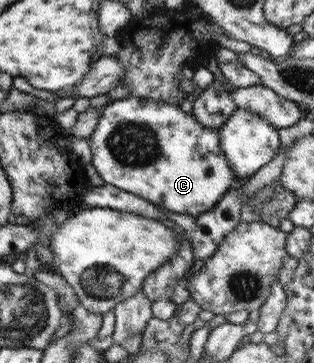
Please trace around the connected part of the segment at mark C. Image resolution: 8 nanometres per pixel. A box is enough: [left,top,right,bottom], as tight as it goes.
[88,95,234,216]

